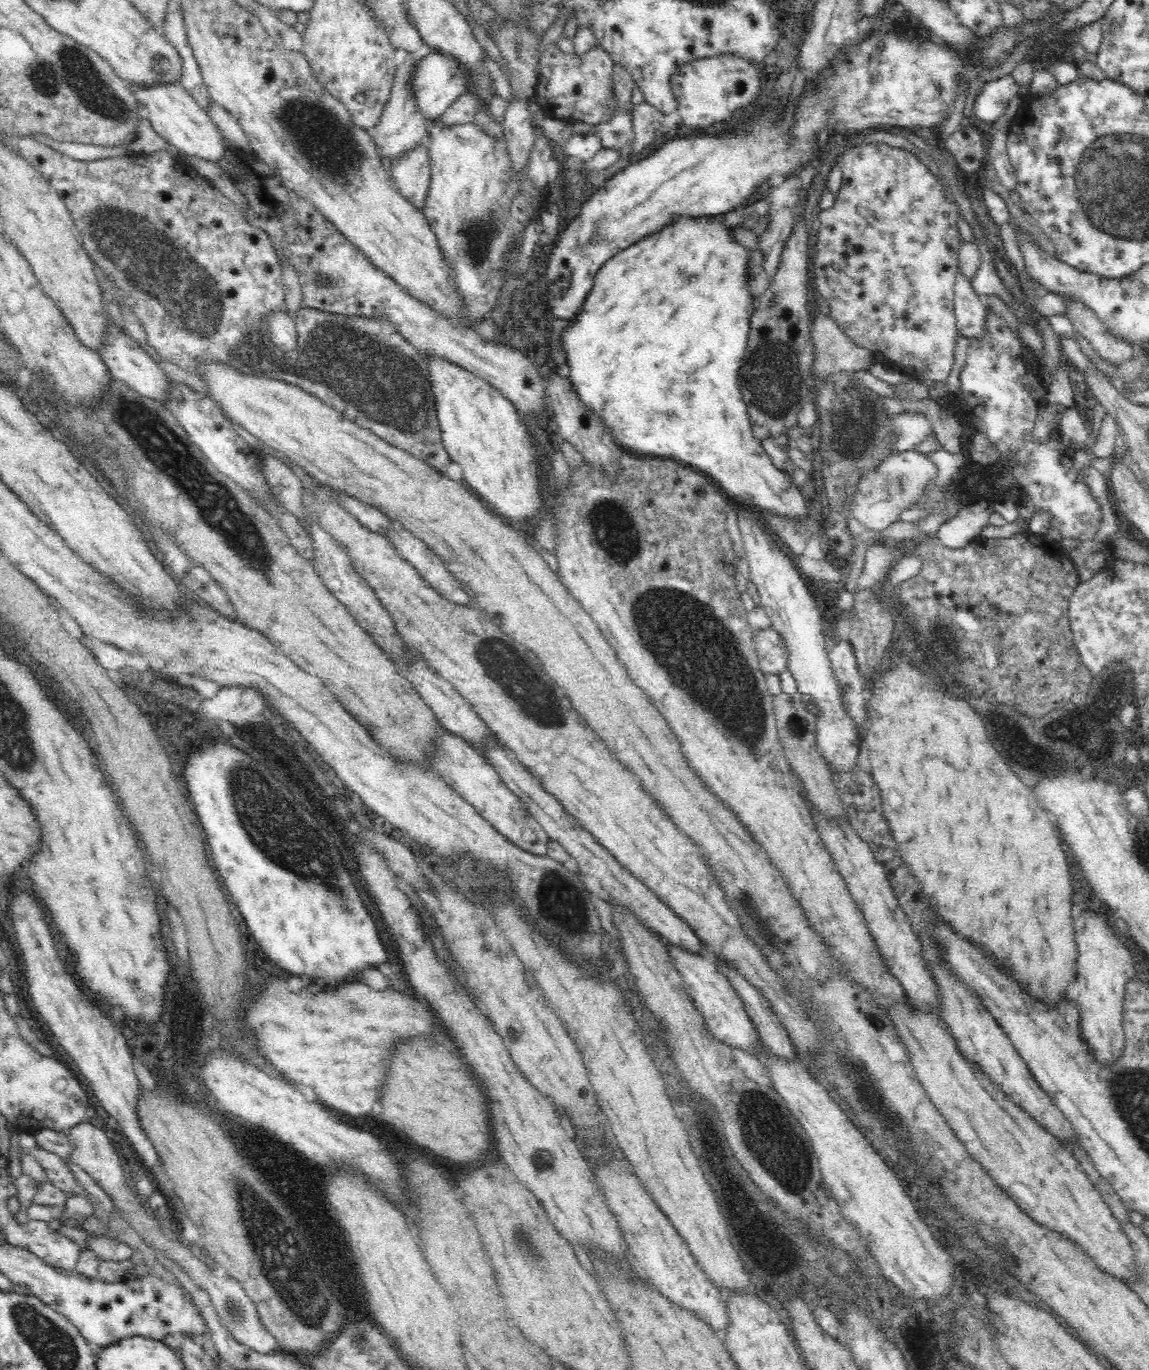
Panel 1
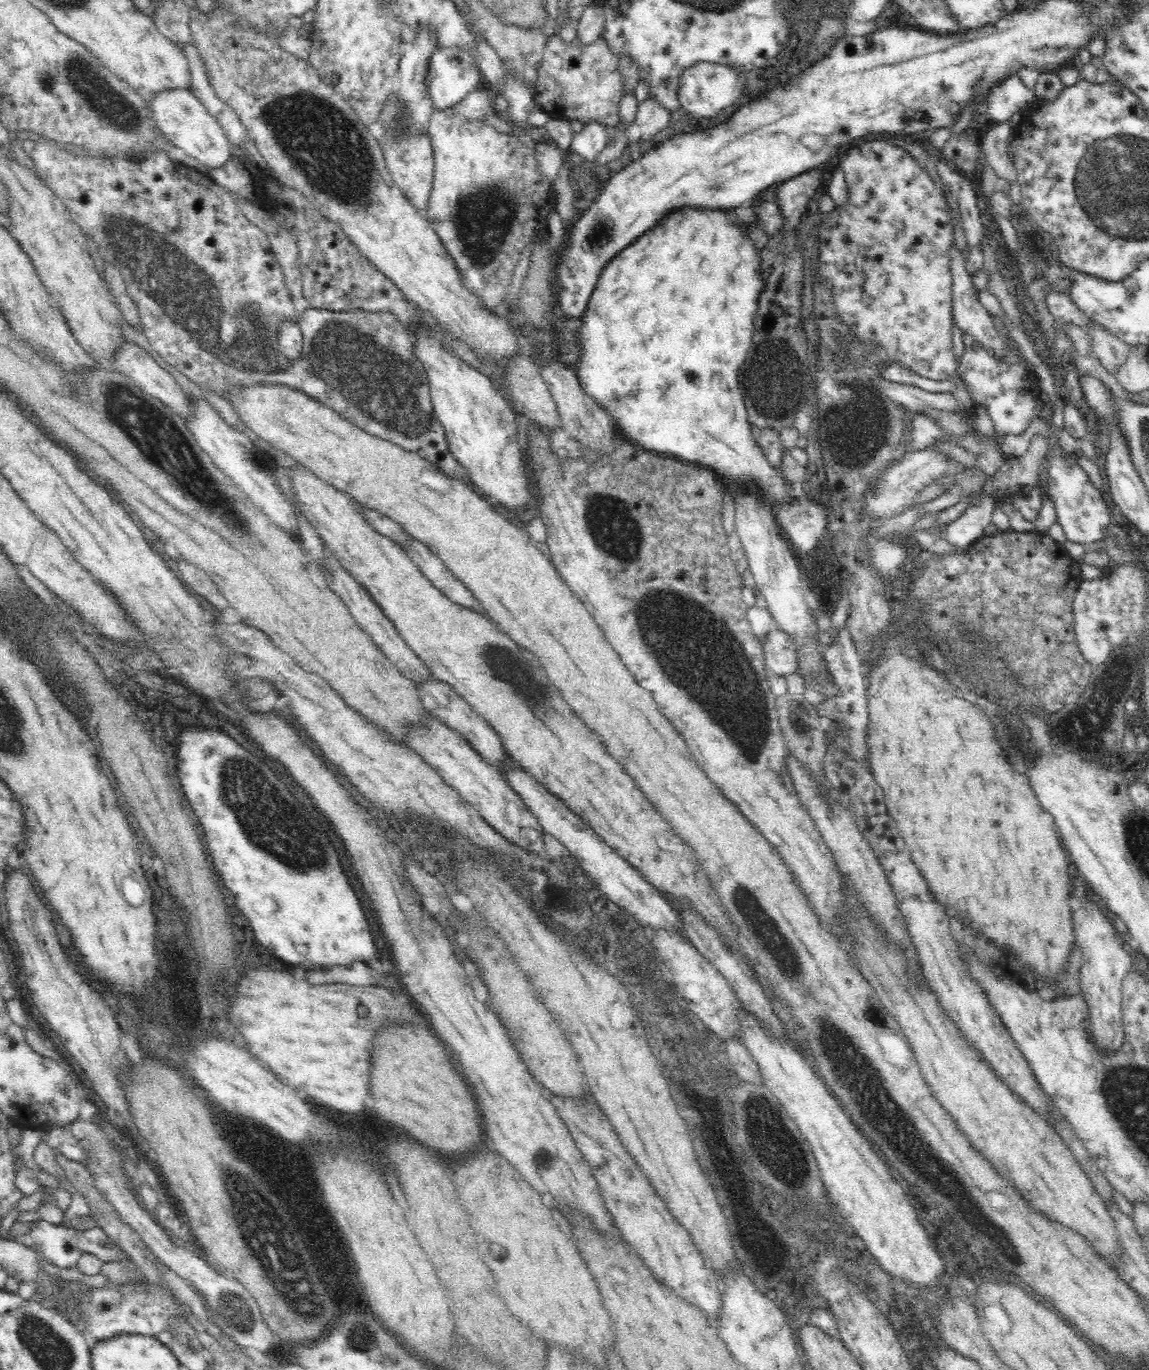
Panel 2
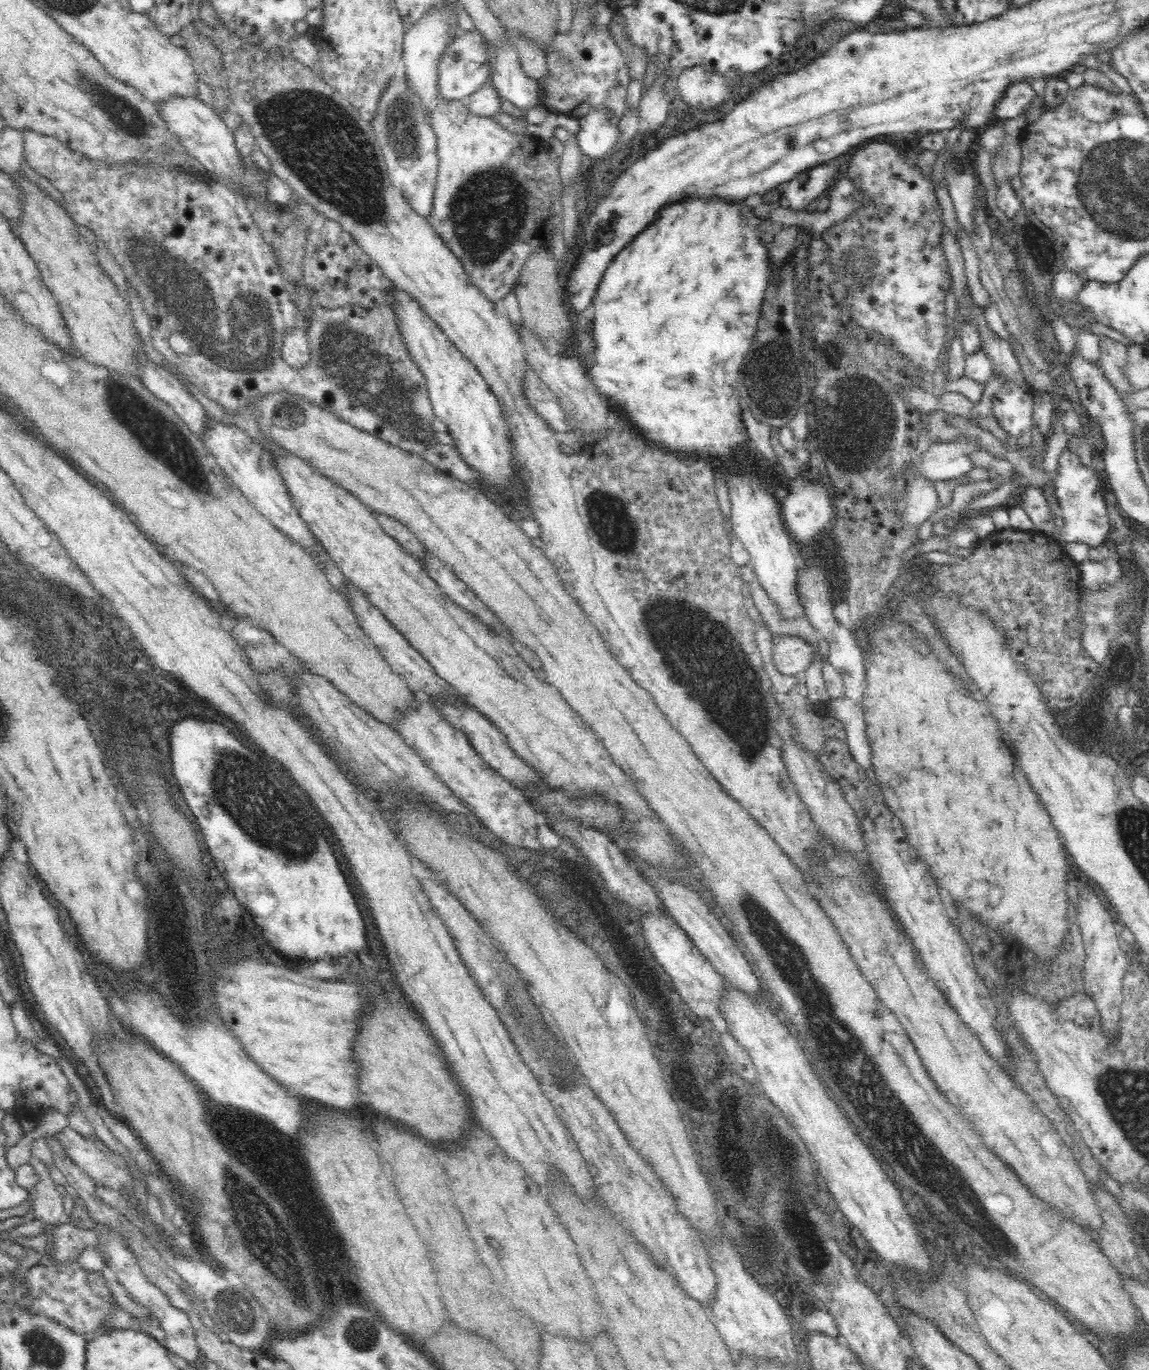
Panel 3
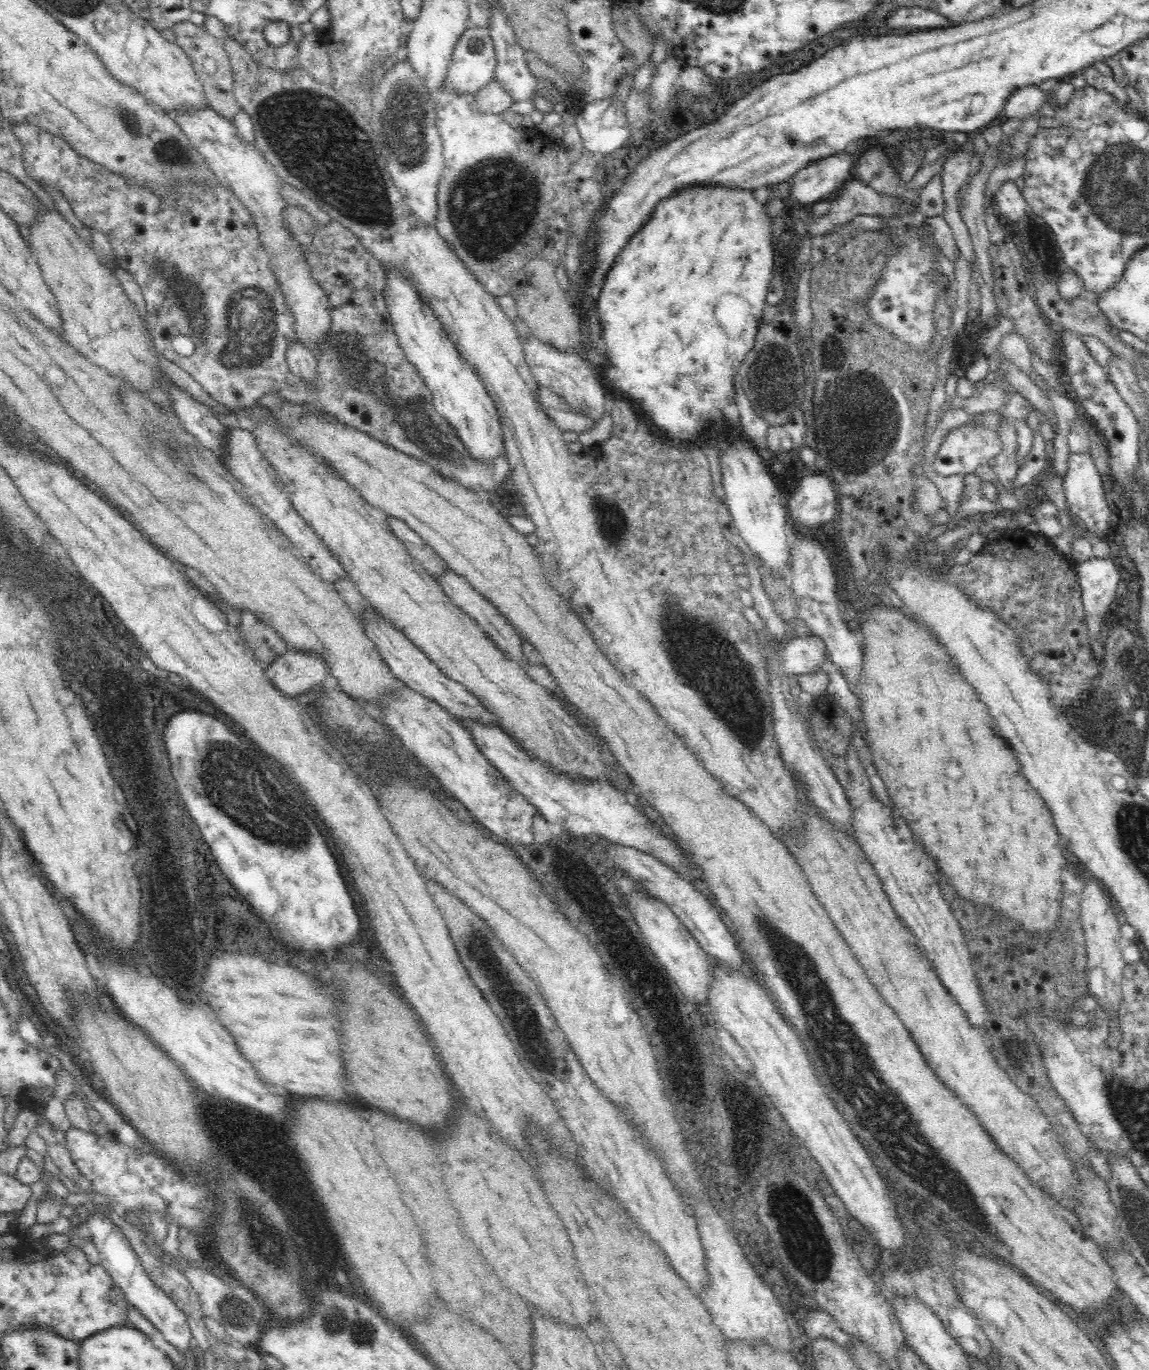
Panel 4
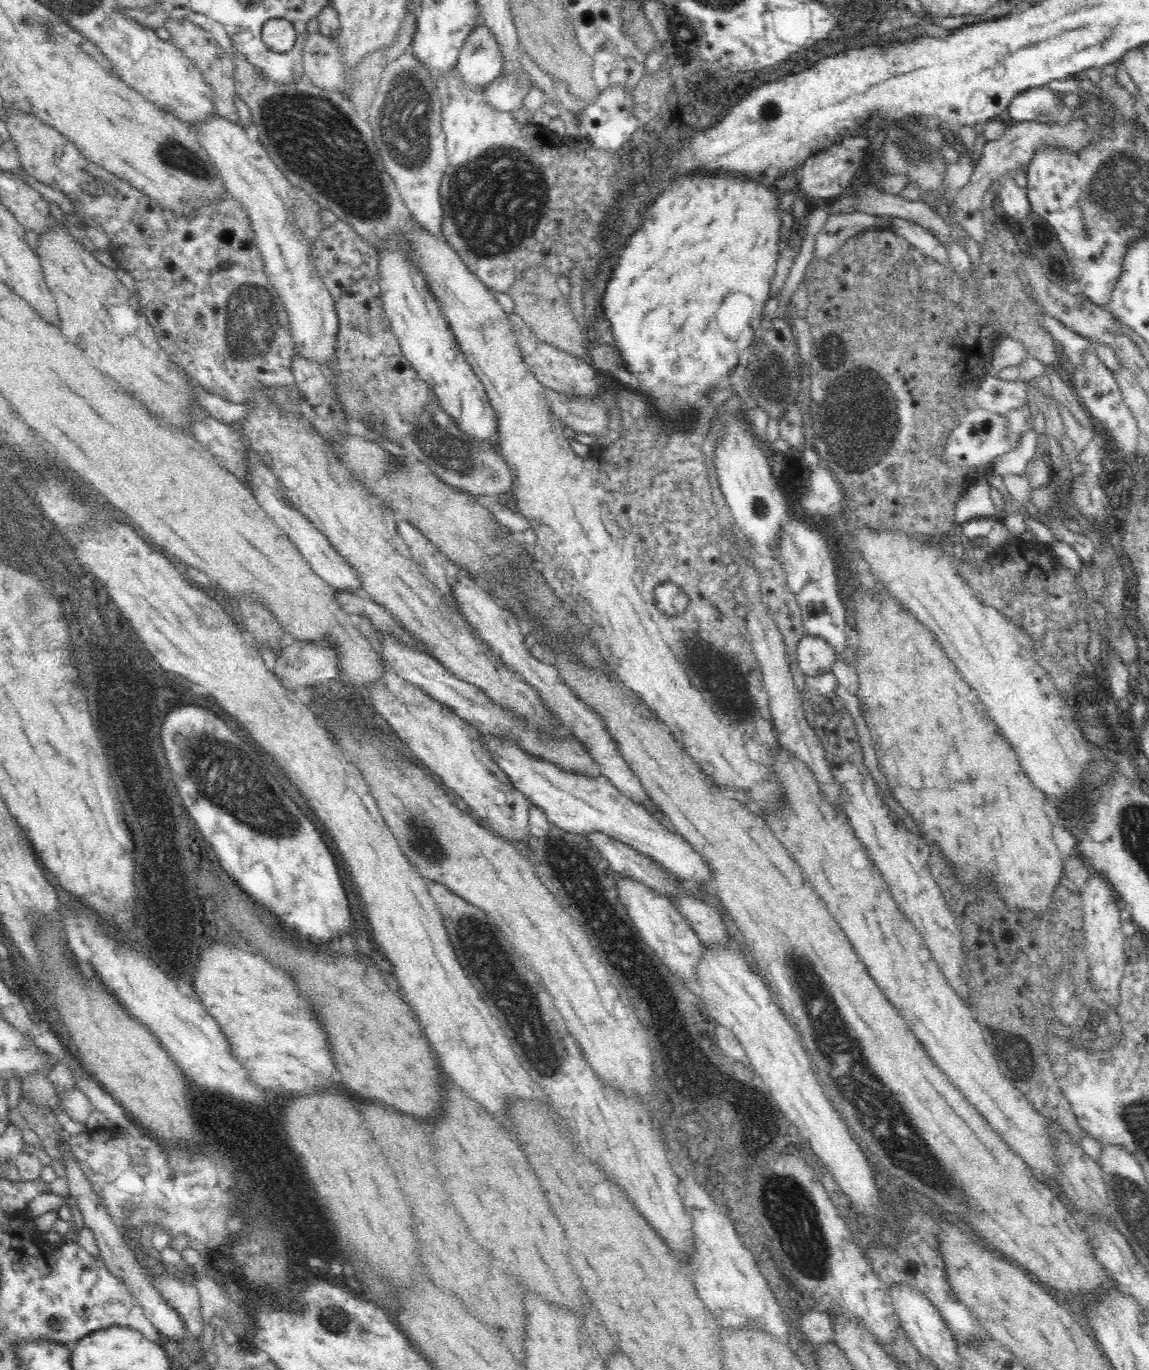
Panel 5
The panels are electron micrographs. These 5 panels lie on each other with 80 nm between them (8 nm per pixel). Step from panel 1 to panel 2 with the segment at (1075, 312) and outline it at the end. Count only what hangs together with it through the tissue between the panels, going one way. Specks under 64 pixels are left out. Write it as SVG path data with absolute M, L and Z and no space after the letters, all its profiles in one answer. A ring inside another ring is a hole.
M1096 325L1088 330L1094 343L1094 356L1097 357L1108 373L1118 379L1120 368L1127 361L1128 345L1118 337L1113 337L1103 327Z

